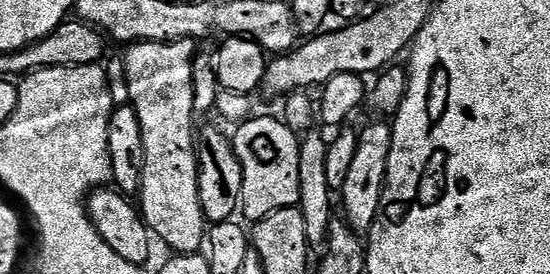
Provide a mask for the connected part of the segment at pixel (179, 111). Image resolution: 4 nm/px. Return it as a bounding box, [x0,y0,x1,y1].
[126,40,205,254]

